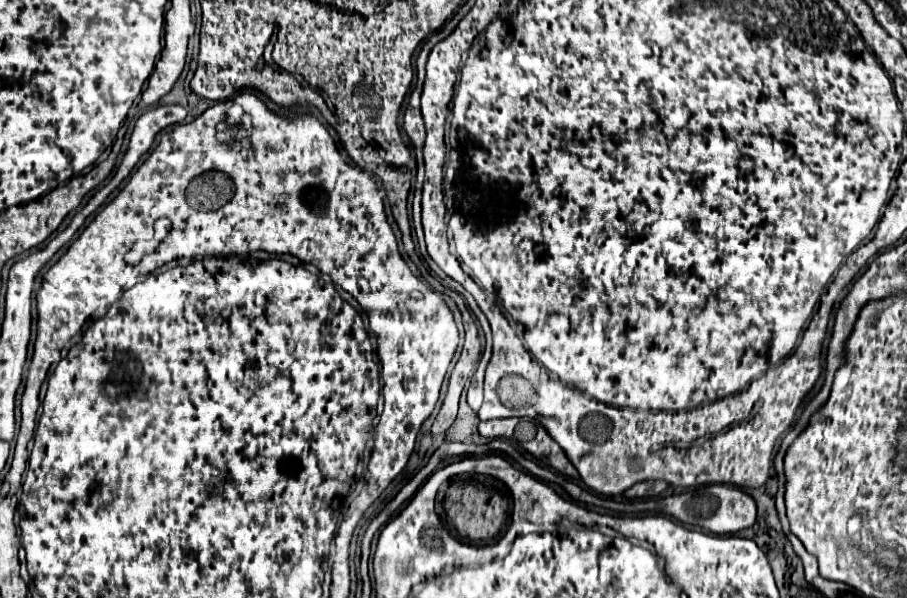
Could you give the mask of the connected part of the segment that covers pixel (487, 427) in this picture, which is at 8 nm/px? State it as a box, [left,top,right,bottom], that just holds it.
[478,418,518,438]

